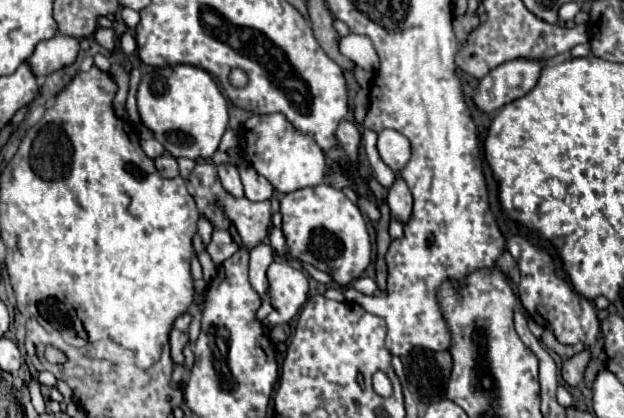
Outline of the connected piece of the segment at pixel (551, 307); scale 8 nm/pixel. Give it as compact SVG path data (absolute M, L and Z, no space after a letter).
M511 237L507 241L507 249L519 265L519 271L521 271L519 297L521 297L523 307L529 311L529 315L537 323L541 323L545 329L549 329L557 337L557 341L567 343L567 345L583 343L591 347L599 335L599 319L595 315L593 303L589 303L589 299L585 299L583 295L575 293L565 279L557 277L553 259L545 251L529 243L527 239Z

